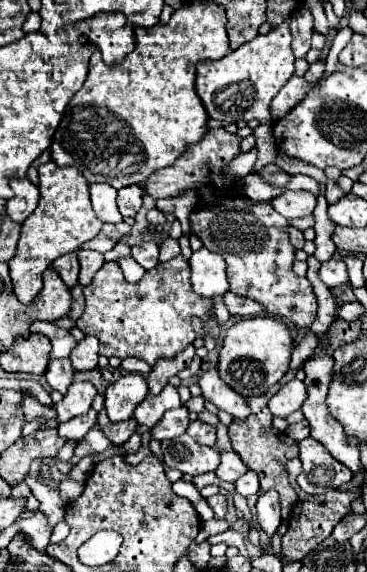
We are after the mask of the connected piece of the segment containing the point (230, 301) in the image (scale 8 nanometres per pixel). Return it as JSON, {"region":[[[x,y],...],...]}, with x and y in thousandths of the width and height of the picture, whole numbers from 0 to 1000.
{"region":[[[619,512],[608,516],[608,530],[613,537],[624,540],[629,551],[651,551],[651,554],[695,554],[695,551],[717,551],[711,537],[700,526],[689,523],[668,523],[668,519],[651,519],[640,512]]]}

